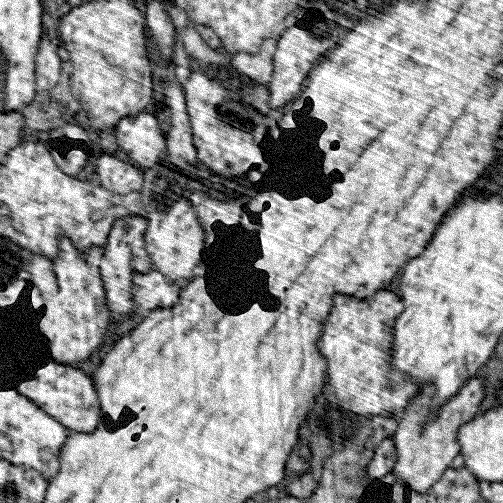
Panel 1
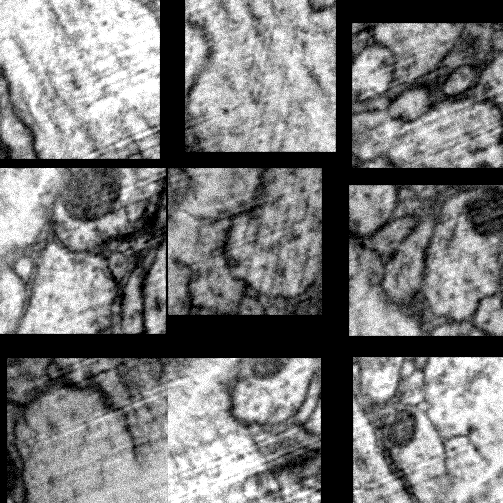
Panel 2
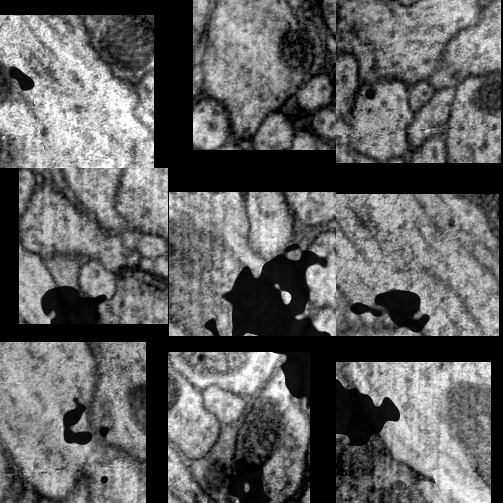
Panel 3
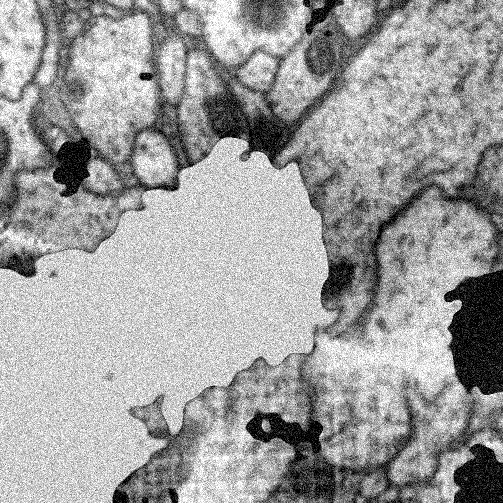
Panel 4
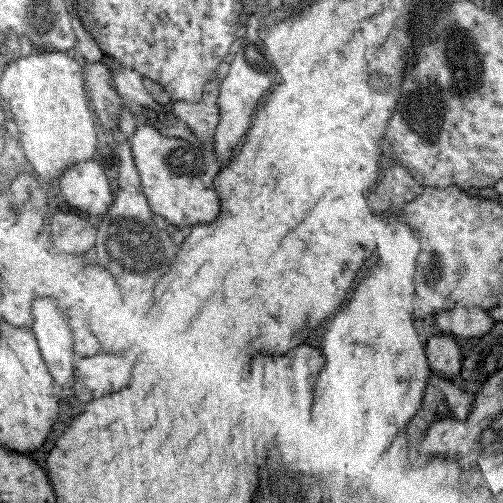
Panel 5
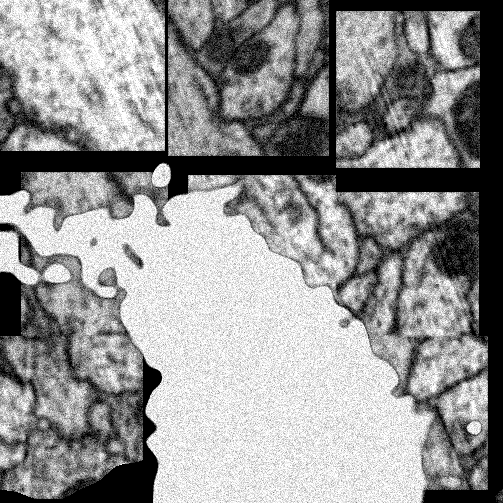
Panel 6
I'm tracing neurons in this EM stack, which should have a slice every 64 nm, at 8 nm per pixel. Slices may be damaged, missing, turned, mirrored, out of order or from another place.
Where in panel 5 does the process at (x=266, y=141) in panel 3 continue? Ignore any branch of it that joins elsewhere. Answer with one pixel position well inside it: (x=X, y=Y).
(x=73, y=235)

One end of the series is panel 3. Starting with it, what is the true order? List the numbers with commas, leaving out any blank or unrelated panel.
3, 4, 2, 6, 1, 5

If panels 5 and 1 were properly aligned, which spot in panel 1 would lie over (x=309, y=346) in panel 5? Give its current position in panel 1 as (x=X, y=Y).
(x=387, y=290)

